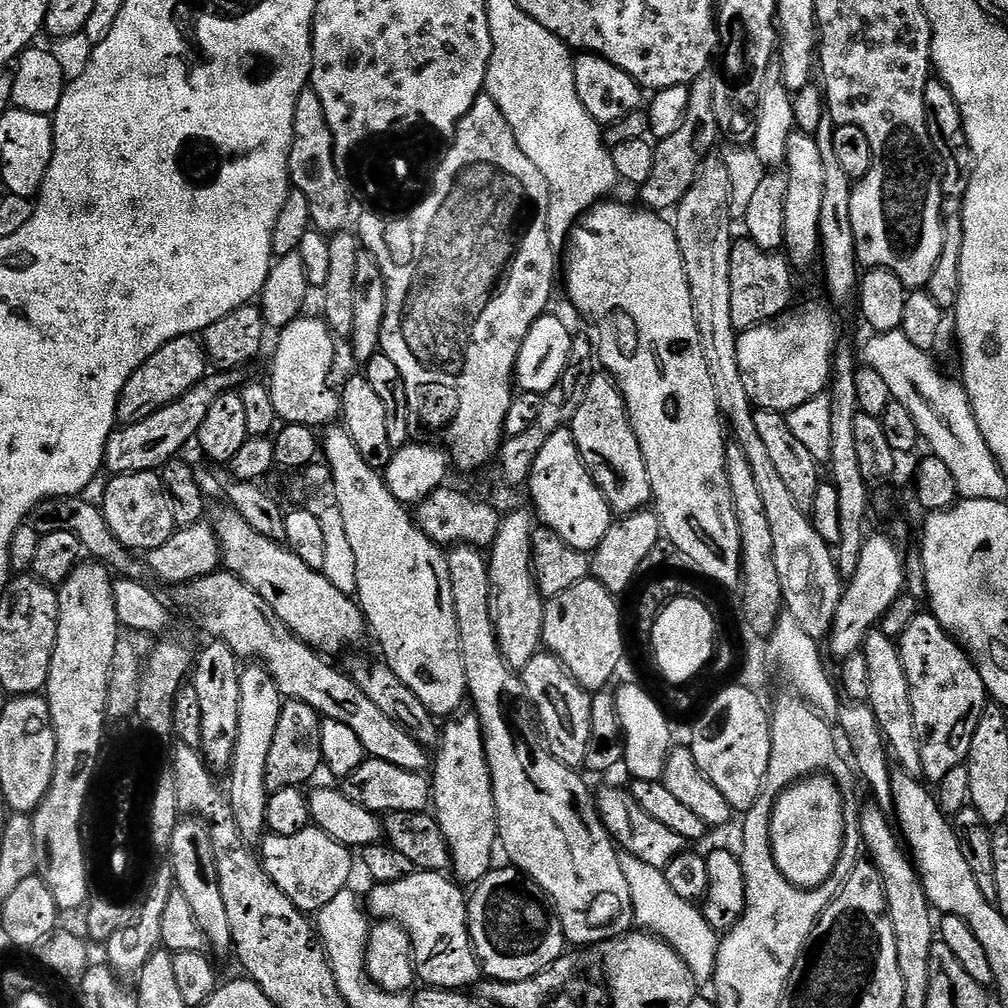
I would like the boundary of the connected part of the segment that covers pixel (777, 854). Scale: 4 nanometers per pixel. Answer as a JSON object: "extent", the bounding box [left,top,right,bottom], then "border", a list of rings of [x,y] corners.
{"extent":[770,774,844,888],"border":[[[813,774],[792,784],[775,802],[770,826],[772,853],[792,885],[817,888],[835,875],[844,844],[844,804],[839,788],[830,776]]]}

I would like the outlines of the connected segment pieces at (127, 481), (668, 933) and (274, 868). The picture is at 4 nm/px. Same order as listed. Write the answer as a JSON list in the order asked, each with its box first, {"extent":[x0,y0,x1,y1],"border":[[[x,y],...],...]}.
[{"extent":[102,472,178,550],"border":[[[135,472],[125,476],[113,475],[111,479],[104,488],[102,499],[102,511],[110,530],[129,550],[151,550],[162,546],[162,542],[169,540],[178,526],[174,522],[174,510],[161,473]]]},{"extent":[624,862,718,984],"border":[[[640,862],[629,863],[624,869],[626,882],[632,899],[632,914],[635,923],[643,931],[660,936],[667,941],[676,953],[690,966],[690,974],[698,984],[713,979],[716,973],[716,949],[718,933],[704,921],[703,911],[668,912],[670,893],[661,869],[649,868]]]},{"extent":[258,826,353,914],"border":[[[309,826],[289,836],[268,834],[263,837],[260,846],[258,856],[266,875],[305,914],[319,914],[326,905],[334,902],[334,898],[338,898],[340,892],[349,887],[353,853],[345,844],[330,838],[330,834],[318,827]]]}]

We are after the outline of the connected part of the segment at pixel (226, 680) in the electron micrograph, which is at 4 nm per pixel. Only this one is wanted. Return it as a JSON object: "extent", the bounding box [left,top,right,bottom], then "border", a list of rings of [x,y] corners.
{"extent":[190,639,242,770],"border":[[[218,639],[208,642],[194,660],[194,671],[190,676],[190,687],[198,690],[198,707],[202,709],[202,742],[199,751],[204,757],[204,763],[213,770],[231,769],[232,751],[234,750],[234,742],[238,738],[238,686],[240,685],[240,670],[242,667],[241,657],[234,654],[234,650],[230,650],[230,646],[226,646]]]}

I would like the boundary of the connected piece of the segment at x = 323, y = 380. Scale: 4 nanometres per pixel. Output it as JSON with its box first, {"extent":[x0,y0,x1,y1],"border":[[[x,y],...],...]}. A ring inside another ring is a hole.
{"extent":[270,315,340,430],"border":[[[301,315],[279,329],[280,341],[272,360],[270,387],[274,410],[284,424],[301,424],[316,430],[319,424],[331,425],[335,421],[332,419],[340,416],[340,398],[337,389],[332,389],[332,363],[336,360],[337,341],[323,319],[316,317],[315,320],[308,315]]]}

